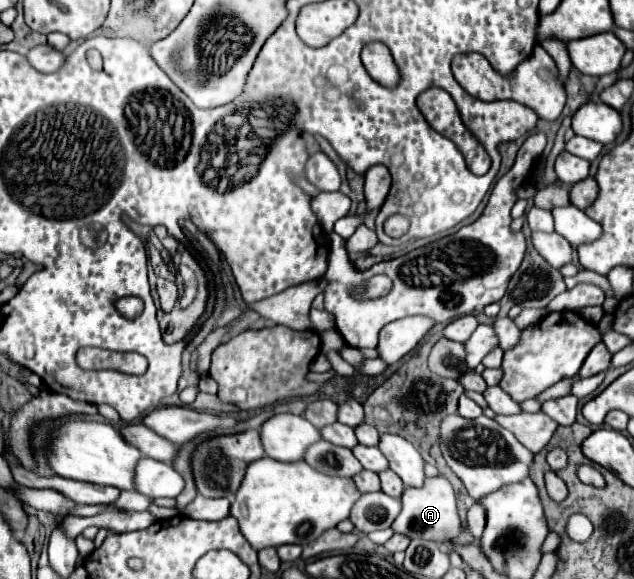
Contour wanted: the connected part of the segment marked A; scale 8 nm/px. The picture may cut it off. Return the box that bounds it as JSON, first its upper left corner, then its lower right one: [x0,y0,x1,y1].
[392,475,464,543]

